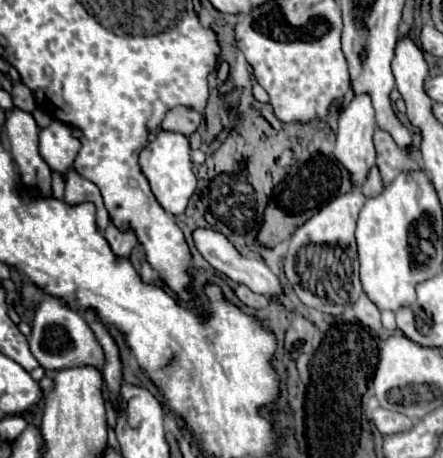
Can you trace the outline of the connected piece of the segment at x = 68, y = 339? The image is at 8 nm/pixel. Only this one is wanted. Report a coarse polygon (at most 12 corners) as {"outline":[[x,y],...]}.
{"outline":[[46,296],[30,352],[46,370],[98,366],[102,350],[82,314]]}

